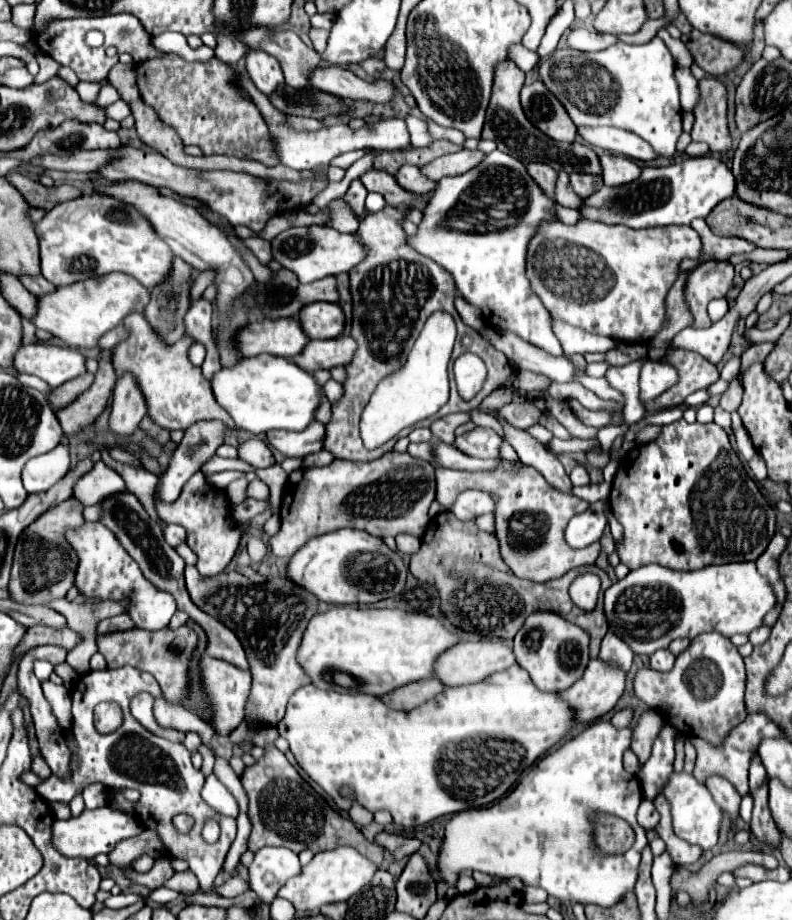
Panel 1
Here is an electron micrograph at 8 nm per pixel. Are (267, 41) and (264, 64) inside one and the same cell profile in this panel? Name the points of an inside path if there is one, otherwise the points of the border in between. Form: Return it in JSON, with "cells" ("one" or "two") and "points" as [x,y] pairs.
{"cells":"two","points":[[250,49],[261,49],[263,52],[267,52],[267,54],[277,58],[281,63],[286,85]]}

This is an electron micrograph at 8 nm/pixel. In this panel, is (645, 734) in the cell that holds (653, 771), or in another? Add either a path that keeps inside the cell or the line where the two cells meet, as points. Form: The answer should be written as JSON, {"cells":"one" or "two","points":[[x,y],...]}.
{"cells":"two","points":[[641,767],[651,757],[653,742],[659,735],[665,722]]}

